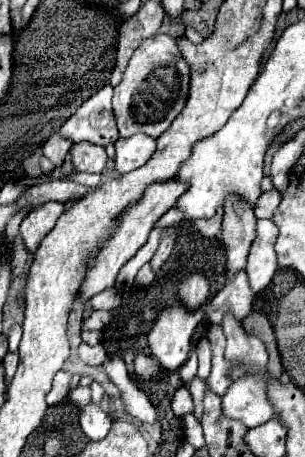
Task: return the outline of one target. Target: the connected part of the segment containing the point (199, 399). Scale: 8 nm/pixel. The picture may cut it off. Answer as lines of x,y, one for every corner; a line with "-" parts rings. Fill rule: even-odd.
194,378
194,380
188,384
188,390
190,390
192,398
194,398
194,415
200,423
203,413
203,398
204,390
206,390
206,382
204,382
204,380
200,380
200,378

